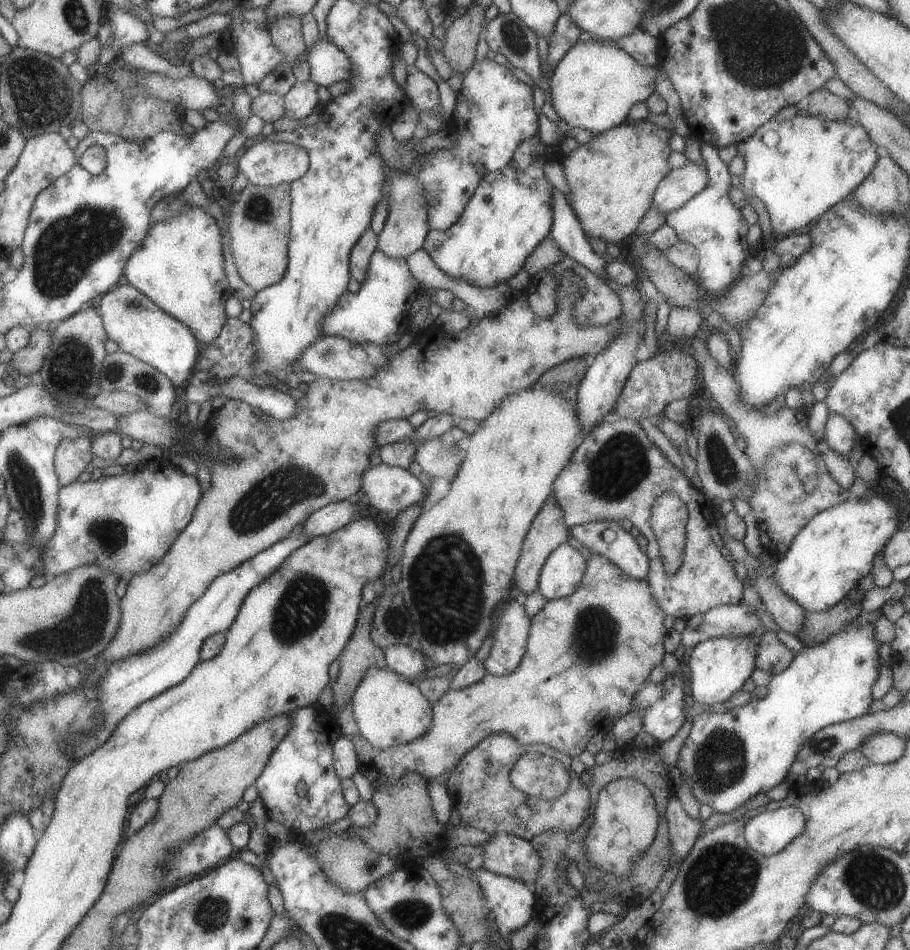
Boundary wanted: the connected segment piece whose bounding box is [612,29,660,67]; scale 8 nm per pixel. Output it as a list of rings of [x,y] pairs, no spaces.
[[[636,29],[632,34],[612,42],[624,49],[638,64],[656,67],[659,64],[658,47],[660,38],[652,36],[645,30]]]

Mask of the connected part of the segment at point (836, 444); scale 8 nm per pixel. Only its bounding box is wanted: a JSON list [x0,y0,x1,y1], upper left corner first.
[824,411,858,460]

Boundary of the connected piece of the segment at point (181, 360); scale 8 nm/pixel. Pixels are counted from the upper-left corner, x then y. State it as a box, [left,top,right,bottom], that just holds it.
[95,283,203,388]

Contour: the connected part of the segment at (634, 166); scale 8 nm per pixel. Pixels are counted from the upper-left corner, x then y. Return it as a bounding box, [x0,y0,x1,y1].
[559,120,672,245]

